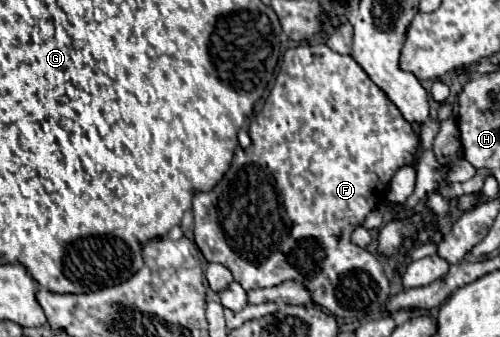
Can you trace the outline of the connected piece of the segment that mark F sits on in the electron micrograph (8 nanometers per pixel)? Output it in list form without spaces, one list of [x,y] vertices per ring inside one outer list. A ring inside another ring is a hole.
[[[310,45],[310,47],[294,47],[288,49],[284,53],[282,59],[282,67],[280,73],[276,77],[276,83],[268,95],[268,99],[264,101],[264,107],[260,113],[254,113],[250,117],[250,127],[248,127],[248,135],[252,139],[252,145],[246,147],[242,151],[242,155],[236,155],[230,169],[226,171],[224,179],[208,193],[196,193],[192,203],[192,213],[194,213],[194,241],[200,247],[202,255],[208,261],[220,263],[224,267],[228,267],[234,275],[234,279],[246,287],[246,291],[250,289],[258,289],[258,287],[274,287],[280,285],[288,279],[294,281],[302,281],[306,283],[306,287],[310,287],[310,291],[314,291],[314,303],[318,303],[320,307],[324,307],[328,313],[332,313],[334,317],[368,317],[372,313],[376,313],[376,309],[380,309],[386,301],[388,301],[388,293],[390,293],[390,283],[384,275],[384,269],[378,261],[376,255],[368,253],[366,249],[358,247],[352,243],[350,235],[356,227],[360,227],[366,219],[366,215],[370,211],[374,211],[382,199],[384,199],[384,191],[392,179],[392,175],[412,163],[412,155],[416,151],[418,139],[410,127],[410,123],[402,117],[402,113],[398,111],[398,107],[388,99],[388,95],[366,75],[366,71],[350,57],[350,55],[340,55],[336,51],[332,51],[326,45]]]

